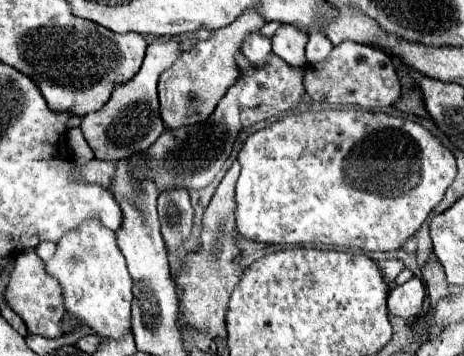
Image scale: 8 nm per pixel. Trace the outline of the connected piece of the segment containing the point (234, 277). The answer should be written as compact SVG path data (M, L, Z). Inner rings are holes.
M235 161L223 181L219 183L209 207L203 213L203 229L201 229L201 245L197 251L189 253L181 265L181 269L171 275L179 299L179 327L189 325L199 331L205 331L213 337L227 339L225 329L225 313L229 305L229 297L239 283L245 267L241 267L235 259L239 257L237 247L237 231L235 231L235 183L239 177L239 163Z

